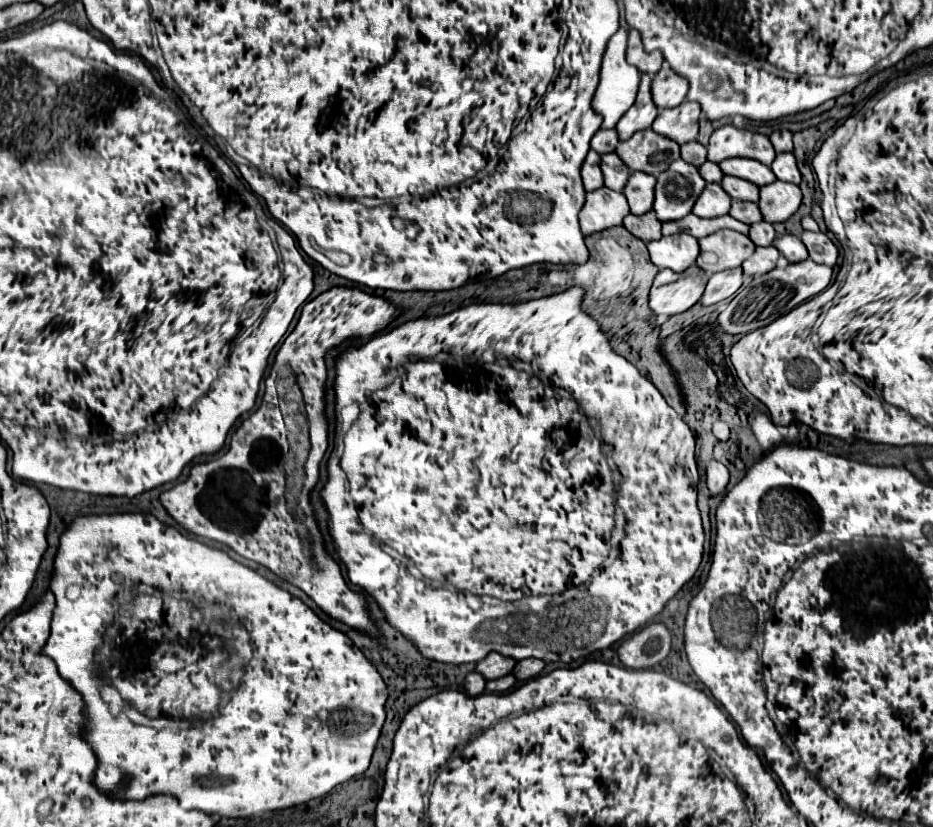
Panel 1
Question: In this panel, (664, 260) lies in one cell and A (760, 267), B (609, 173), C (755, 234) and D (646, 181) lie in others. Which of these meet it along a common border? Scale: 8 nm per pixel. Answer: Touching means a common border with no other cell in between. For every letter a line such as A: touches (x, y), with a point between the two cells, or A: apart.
A: apart
B: apart
C: apart
D: apart

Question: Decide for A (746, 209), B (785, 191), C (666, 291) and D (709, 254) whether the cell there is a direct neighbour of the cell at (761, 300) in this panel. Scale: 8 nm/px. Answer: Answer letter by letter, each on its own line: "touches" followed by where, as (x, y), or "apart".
A: apart
B: apart
C: apart
D: apart

